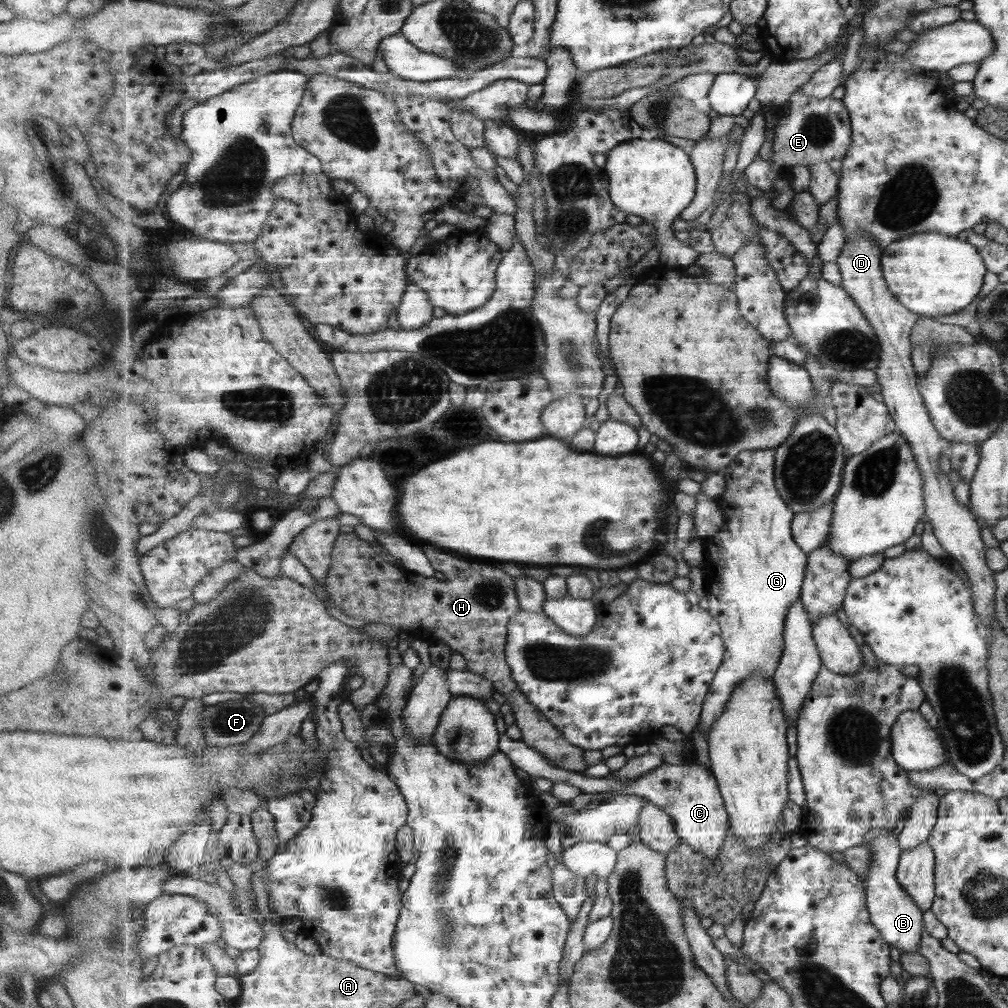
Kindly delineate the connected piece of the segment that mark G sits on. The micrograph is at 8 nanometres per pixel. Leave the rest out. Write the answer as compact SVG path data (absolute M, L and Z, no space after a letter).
M776 449L743 451L729 464L723 474L726 478L726 492L718 500L721 510L725 513L725 527L713 537L713 551L709 558L712 565L709 577L708 610L720 622L723 629L726 653L724 663L712 681L712 690L702 710L698 728L709 740L714 724L725 714L728 702L740 684L743 684L753 672L761 672L764 678L774 678L785 650L785 627L788 614L793 605L801 599L804 580L808 567L808 553L795 541L792 524L795 513L781 499L777 491L775 473Z

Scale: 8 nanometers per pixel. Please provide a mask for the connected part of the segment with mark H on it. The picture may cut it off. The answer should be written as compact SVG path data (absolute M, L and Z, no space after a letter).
M341 534L334 547L331 574L329 581L326 582L331 599L349 617L363 619L369 623L380 622L387 626L398 626L402 630L413 630L423 638L433 636L447 643L465 658L466 668L469 671L479 673L479 676L490 680L496 692L504 695L505 702L510 705L514 713L515 725L520 729L521 740L525 741L530 748L537 750L543 757L548 758L553 765L576 773L585 772L589 765L584 748L569 742L560 729L532 702L529 702L528 697L518 688L518 684L512 677L512 668L509 666L505 652L508 624L513 616L517 616L522 611L514 578L492 564L481 566L475 562L467 562L447 552L441 552L441 548L431 546L431 544L425 546L423 550L429 557L431 566L447 577L445 581L439 581L435 577L427 578L397 567L379 555L379 551L369 542L357 538L357 534Z

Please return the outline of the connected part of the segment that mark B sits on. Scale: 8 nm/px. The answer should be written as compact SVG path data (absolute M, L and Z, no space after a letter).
M878 828L874 832L870 832L868 842L863 845L869 845L874 854L872 854L872 867L865 882L868 888L868 909L872 914L872 923L880 929L881 937L889 942L892 948L899 949L901 953L916 952L919 953L921 949L921 941L923 935L926 933L924 923L924 911L919 908L919 905L912 899L912 896L901 886L900 880L897 878L898 866L900 863L901 855L904 853L901 850L900 842L898 839L899 828Z

